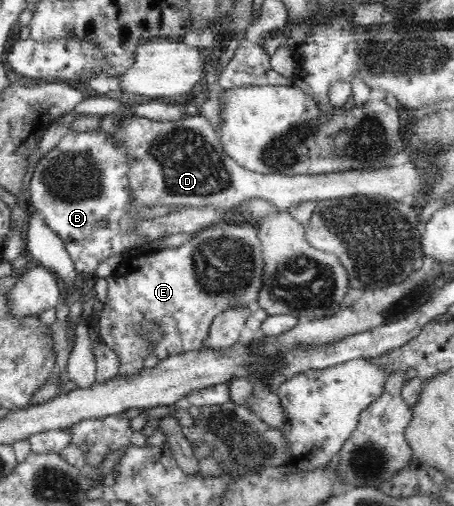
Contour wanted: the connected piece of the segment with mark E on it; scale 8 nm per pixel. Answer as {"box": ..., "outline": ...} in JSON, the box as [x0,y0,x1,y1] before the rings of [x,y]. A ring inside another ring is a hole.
{"box":[98,222,265,374],"outline":[[[223,222],[196,231],[180,247],[150,248],[148,252],[134,250],[125,255],[119,268],[104,278],[107,282],[107,301],[98,317],[101,341],[109,345],[120,360],[118,374],[138,374],[147,363],[146,357],[150,361],[161,360],[171,355],[198,351],[206,339],[207,329],[217,315],[231,307],[254,308],[265,278],[264,258],[257,227],[249,223],[229,225]],[[152,323],[160,332],[160,341],[151,341],[144,334],[144,325]]]}

